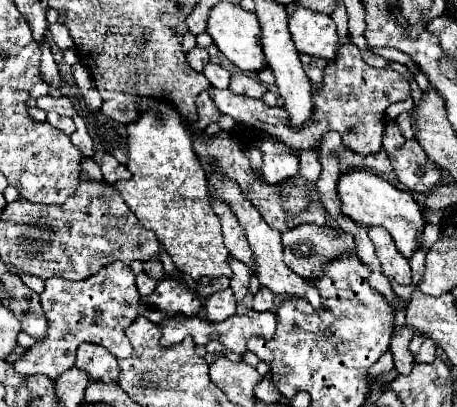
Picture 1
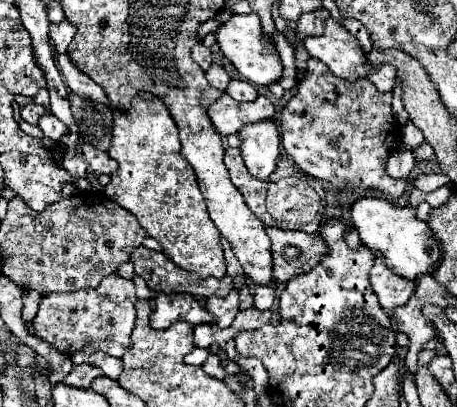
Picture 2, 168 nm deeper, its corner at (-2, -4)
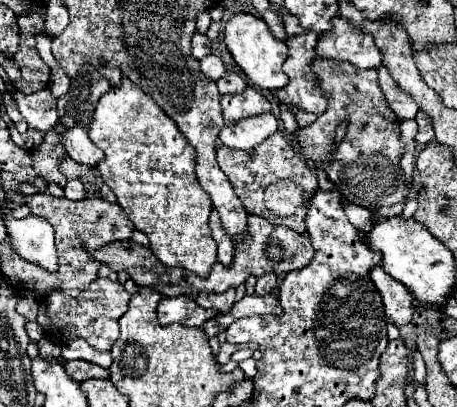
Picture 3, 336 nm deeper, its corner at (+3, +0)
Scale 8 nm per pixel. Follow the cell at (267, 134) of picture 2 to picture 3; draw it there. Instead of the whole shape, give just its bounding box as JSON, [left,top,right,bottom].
[220,113,278,151]

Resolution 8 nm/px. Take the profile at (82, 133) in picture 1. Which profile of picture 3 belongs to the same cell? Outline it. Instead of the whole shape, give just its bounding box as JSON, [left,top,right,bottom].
[64,181,86,201]

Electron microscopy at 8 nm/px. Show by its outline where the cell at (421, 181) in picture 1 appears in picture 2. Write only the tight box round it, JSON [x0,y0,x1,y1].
[409,143,433,163]

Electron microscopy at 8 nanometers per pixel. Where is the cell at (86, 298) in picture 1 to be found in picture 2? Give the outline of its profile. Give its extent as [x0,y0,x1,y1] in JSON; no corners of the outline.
[33,275,135,357]

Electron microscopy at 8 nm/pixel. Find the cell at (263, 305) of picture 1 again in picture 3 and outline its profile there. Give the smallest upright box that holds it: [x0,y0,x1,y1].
[256,273,278,295]

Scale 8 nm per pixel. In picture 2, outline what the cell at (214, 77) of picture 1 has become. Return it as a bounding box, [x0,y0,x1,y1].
[205,65,231,91]

